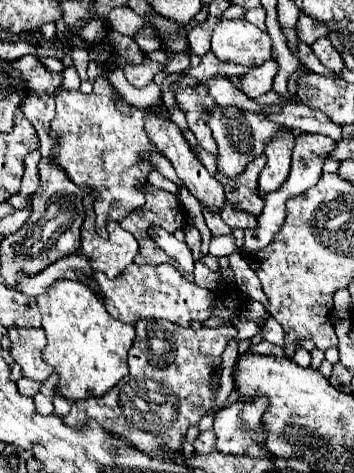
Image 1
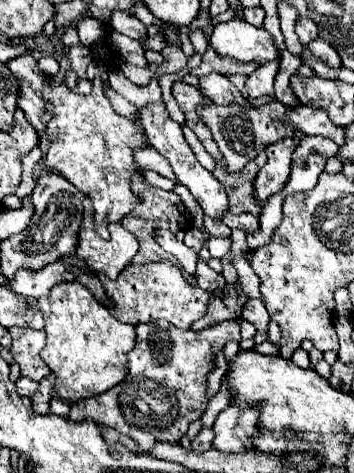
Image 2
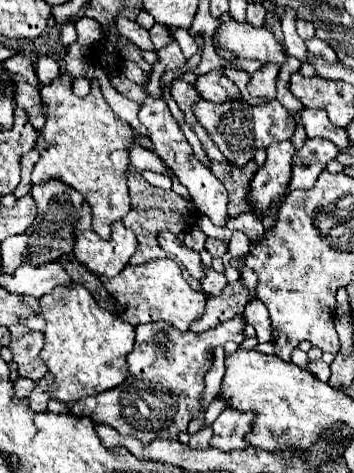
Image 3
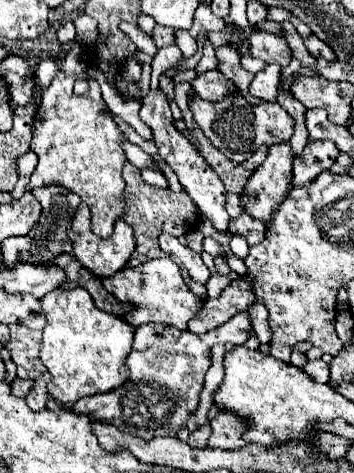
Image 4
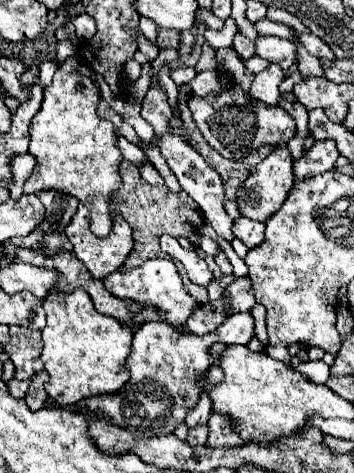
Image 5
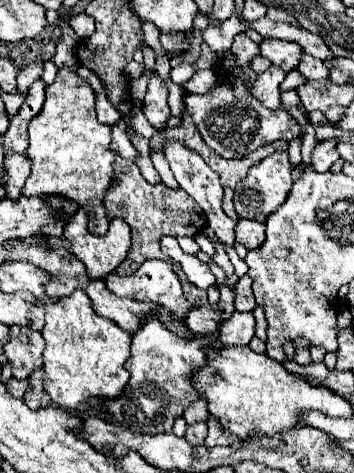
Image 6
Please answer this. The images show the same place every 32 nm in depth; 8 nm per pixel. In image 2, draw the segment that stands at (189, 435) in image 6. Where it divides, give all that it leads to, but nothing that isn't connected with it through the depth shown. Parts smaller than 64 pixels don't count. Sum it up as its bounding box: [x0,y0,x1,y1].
[190,428,214,452]

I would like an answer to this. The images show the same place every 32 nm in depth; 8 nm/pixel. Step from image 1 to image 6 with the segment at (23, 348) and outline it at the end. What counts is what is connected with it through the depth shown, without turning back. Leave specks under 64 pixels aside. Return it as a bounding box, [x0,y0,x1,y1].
[4,326,44,380]

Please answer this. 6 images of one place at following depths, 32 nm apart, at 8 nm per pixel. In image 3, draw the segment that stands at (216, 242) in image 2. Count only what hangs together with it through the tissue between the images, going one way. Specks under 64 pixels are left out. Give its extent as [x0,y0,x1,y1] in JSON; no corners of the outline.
[204,238,228,258]

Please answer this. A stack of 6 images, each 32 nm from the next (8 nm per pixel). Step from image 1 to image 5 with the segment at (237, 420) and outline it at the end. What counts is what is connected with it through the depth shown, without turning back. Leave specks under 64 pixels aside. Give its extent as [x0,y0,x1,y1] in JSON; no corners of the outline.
[206,416,240,446]

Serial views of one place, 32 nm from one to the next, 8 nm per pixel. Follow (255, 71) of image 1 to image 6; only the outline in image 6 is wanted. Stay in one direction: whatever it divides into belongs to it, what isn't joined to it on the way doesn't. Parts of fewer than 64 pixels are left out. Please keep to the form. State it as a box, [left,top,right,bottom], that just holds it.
[250,66,286,108]

